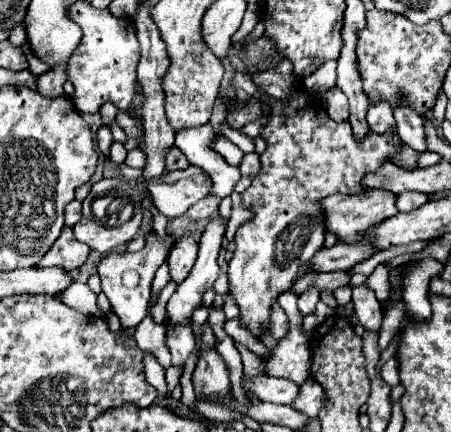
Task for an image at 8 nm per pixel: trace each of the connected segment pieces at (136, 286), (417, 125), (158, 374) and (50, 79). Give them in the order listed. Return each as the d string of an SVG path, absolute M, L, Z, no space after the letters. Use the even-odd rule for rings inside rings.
M148 234L148 238L144 238L144 240L146 240L146 244L140 252L108 254L106 258L102 258L102 262L98 266L98 274L102 280L102 292L110 300L112 312L120 318L122 330L136 328L148 314L148 296L150 296L150 286L152 286L154 274L166 262L168 252L172 250L172 244L174 244L172 236L160 238L158 234Z
M394 108L394 116L398 122L398 136L402 144L410 146L416 152L426 152L426 136L424 136L424 118L416 116L412 108Z
M150 354L144 356L144 366L146 366L148 382L160 392L158 394L158 404L160 406L166 406L168 410L172 410L172 406L164 400L164 396L166 396L166 382L164 382L164 370L162 370L162 366L158 366L158 362L152 362L152 356Z
M56 64L38 78L38 92L52 98L62 96L64 94L62 86L66 80L68 80L68 64Z

